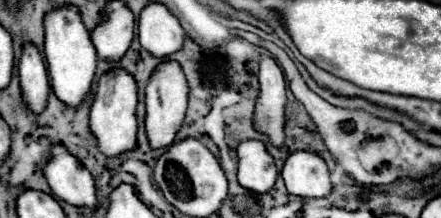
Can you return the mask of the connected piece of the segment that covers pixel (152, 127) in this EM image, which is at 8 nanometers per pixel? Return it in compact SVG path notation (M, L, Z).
M161 61L147 83L145 89L145 107L147 107L147 137L151 141L151 147L159 149L159 147L169 147L183 123L185 117L185 109L187 109L187 95L189 95L189 87L187 87L187 79L185 73L181 69L181 65L177 61Z

